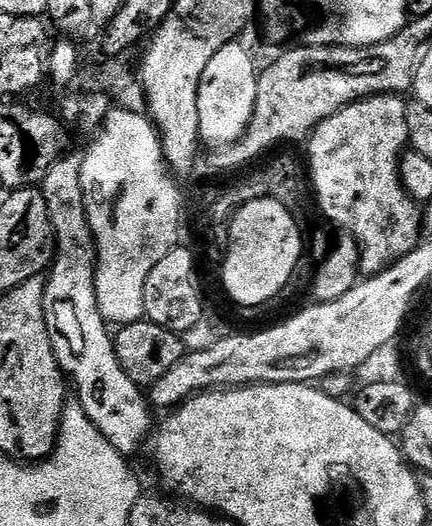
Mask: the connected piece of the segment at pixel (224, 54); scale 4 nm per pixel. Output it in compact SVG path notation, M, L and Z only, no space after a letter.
M242 43L225 45L212 55L212 63L204 67L204 75L200 79L200 131L202 132L202 141L221 147L236 143L246 134L246 129L250 126L250 121L254 118L254 108L258 99L258 74L259 66L254 66L254 57L248 50L242 46Z

